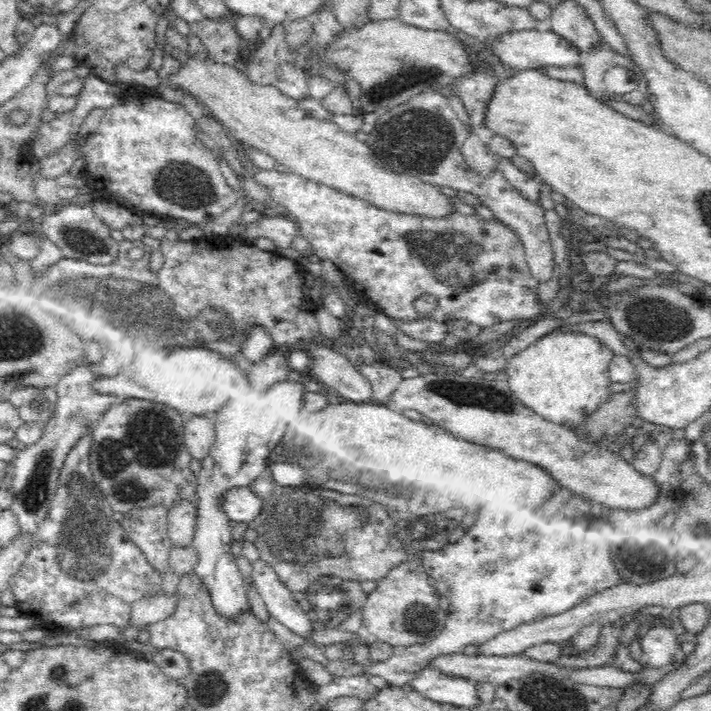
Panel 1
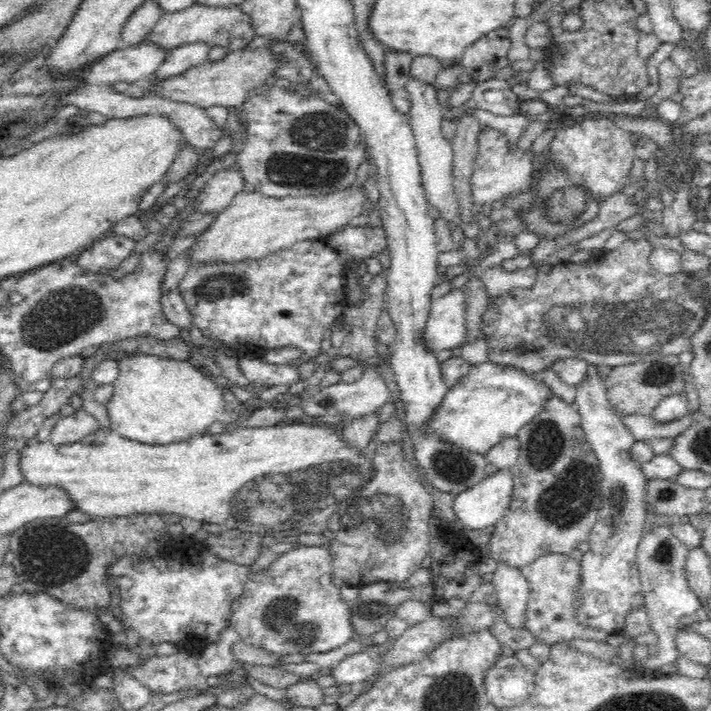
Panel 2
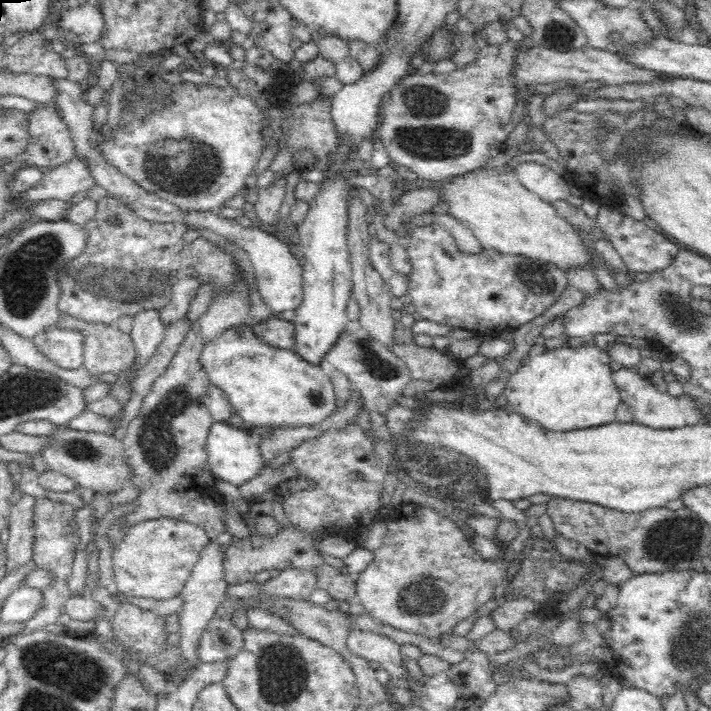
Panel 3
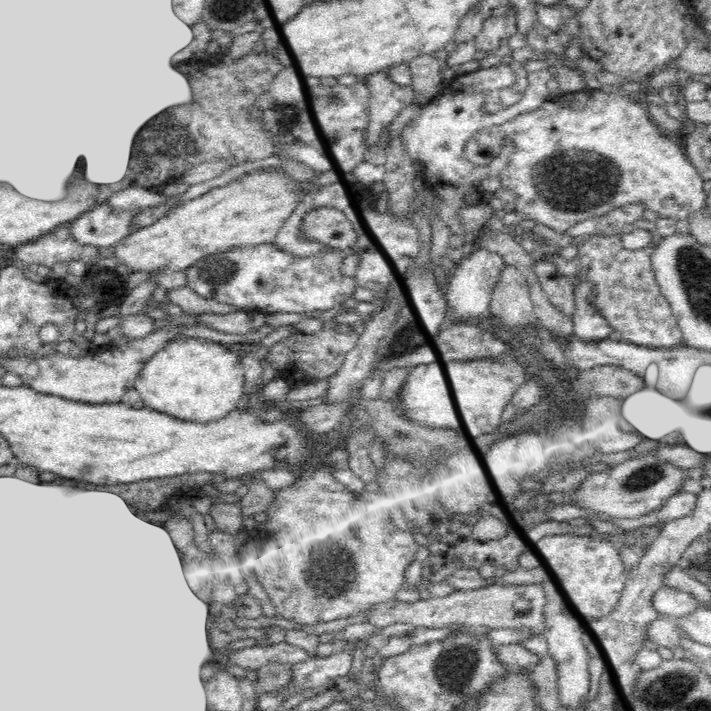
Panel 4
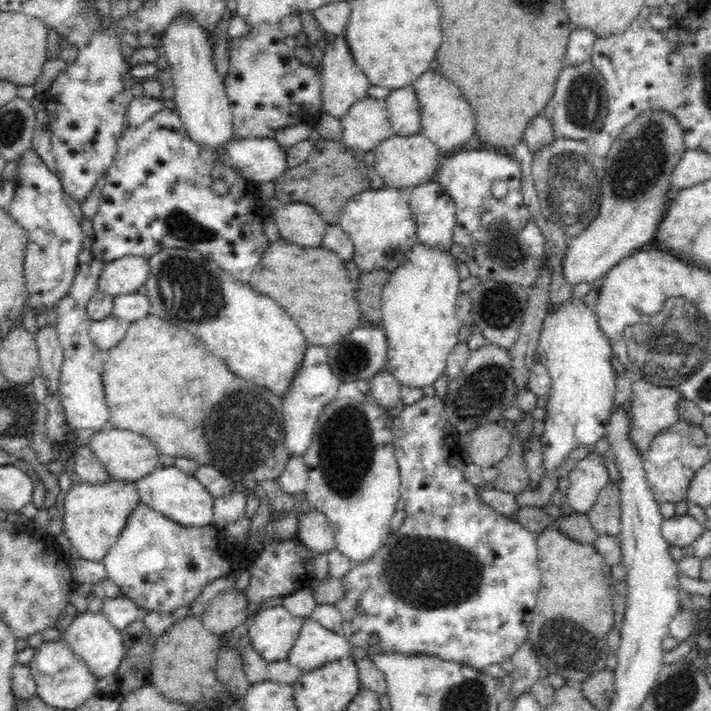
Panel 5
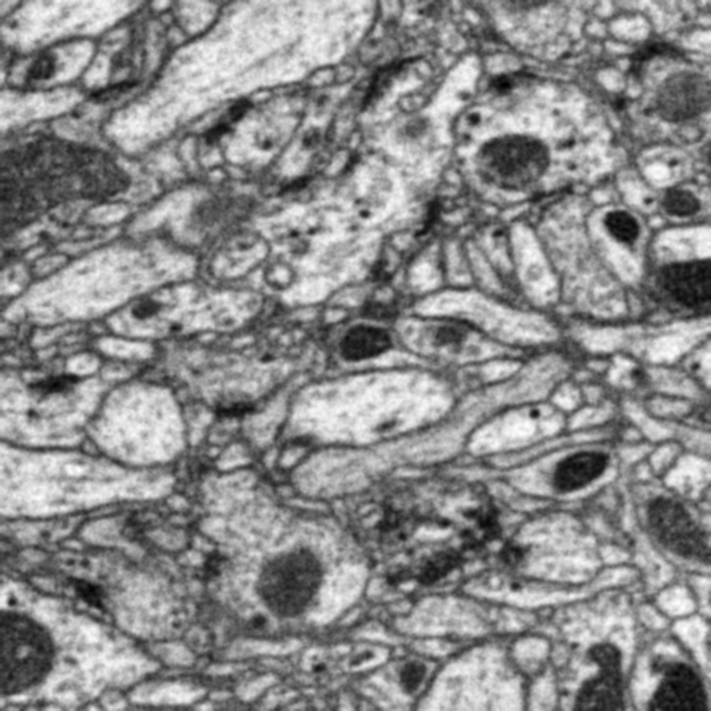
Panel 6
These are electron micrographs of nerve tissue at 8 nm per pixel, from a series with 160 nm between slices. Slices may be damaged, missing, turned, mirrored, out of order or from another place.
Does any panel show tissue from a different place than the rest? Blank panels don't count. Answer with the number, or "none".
5

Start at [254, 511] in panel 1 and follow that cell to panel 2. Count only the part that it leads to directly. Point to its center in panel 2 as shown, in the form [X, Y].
[481, 507]

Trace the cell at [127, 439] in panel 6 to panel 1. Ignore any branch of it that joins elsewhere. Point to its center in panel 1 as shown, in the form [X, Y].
[564, 375]

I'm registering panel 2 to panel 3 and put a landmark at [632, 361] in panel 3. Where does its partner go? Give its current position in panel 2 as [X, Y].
[100, 378]

